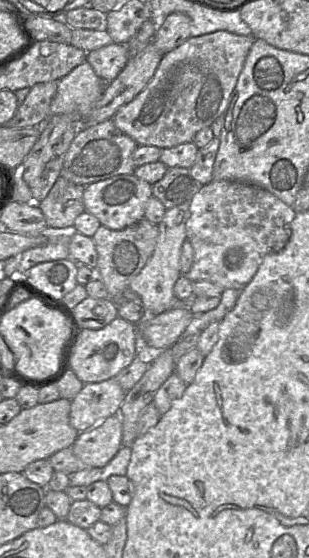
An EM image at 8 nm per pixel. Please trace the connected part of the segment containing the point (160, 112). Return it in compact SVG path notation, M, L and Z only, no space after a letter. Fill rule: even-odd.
M216 31L198 37L190 37L175 49L164 54L154 76L146 87L113 116L115 126L139 145L172 148L193 142L195 135L220 117L226 110L238 77L255 38L236 35L228 31Z

